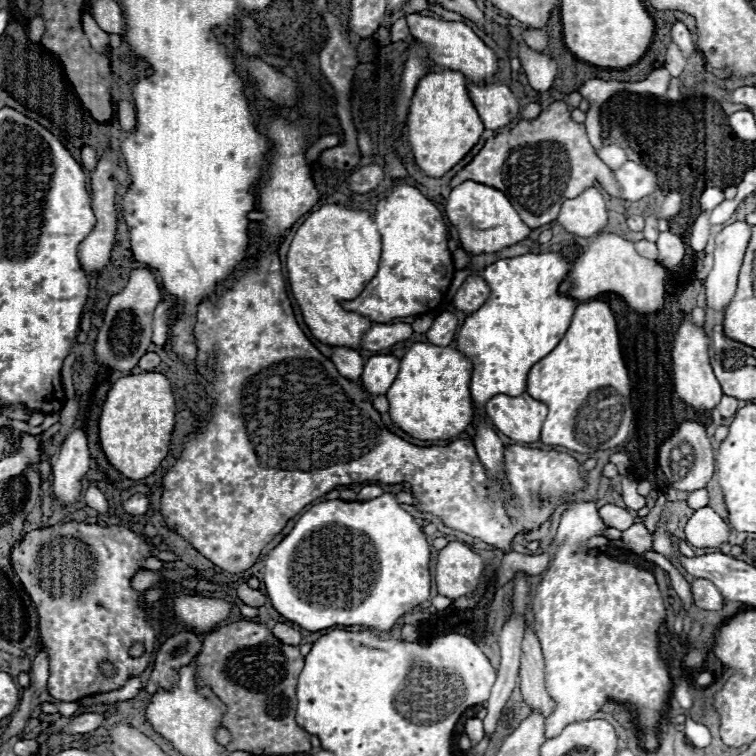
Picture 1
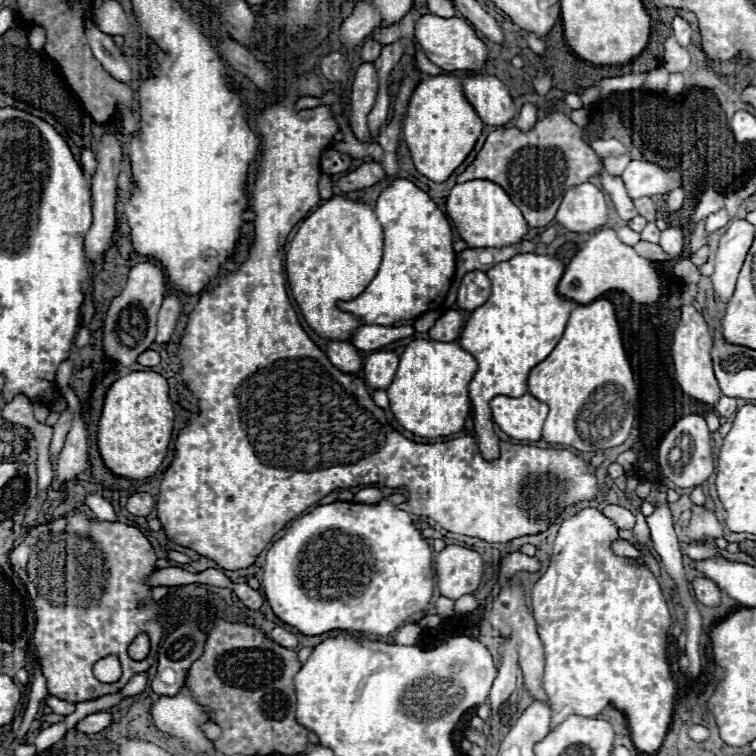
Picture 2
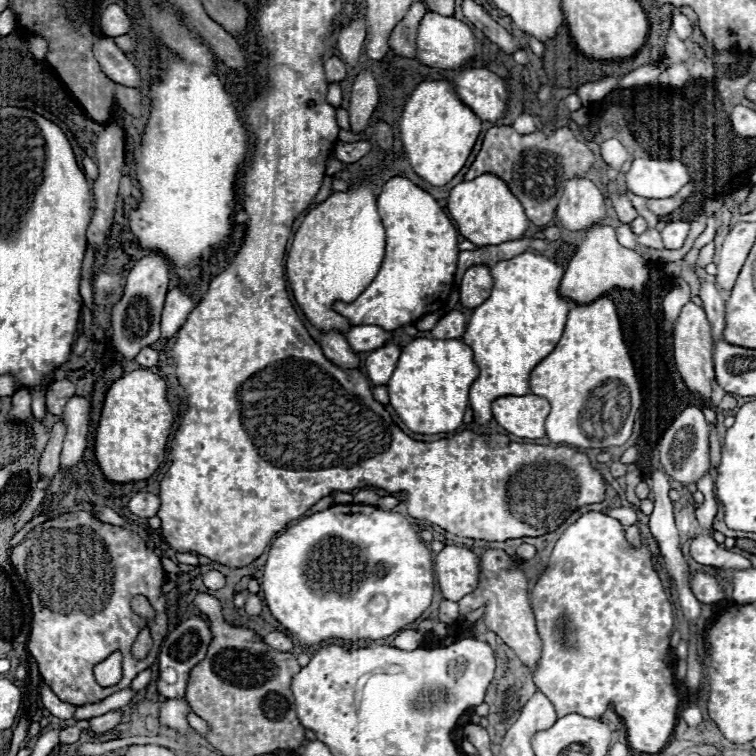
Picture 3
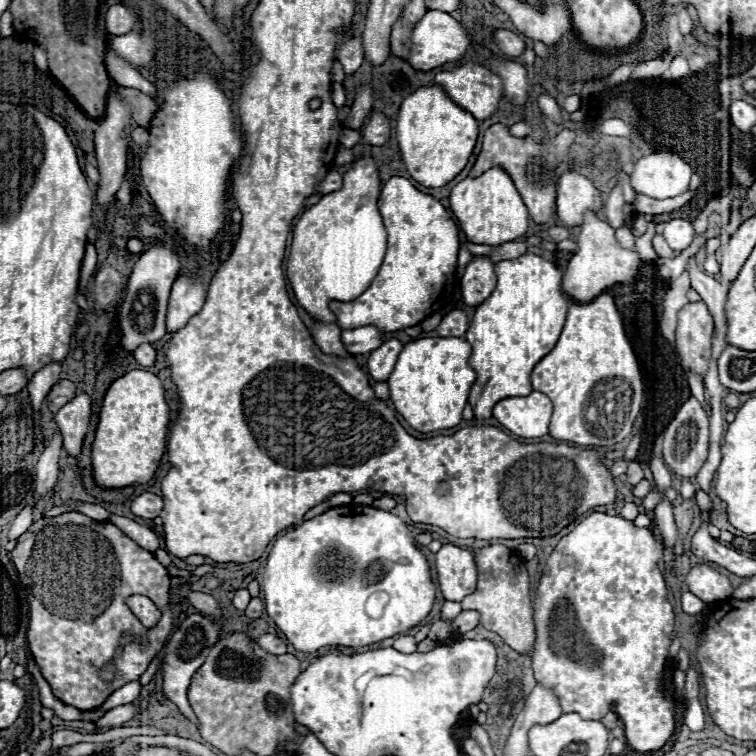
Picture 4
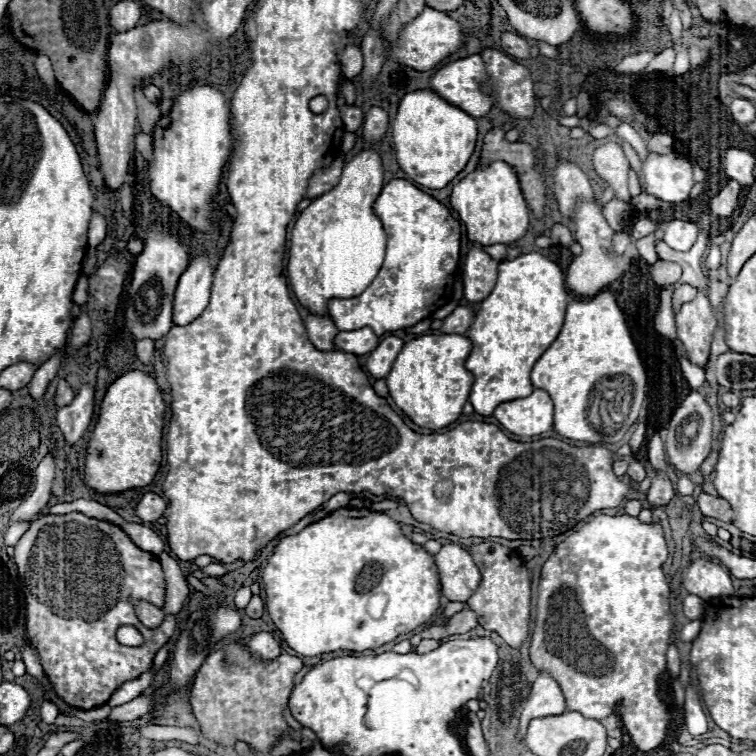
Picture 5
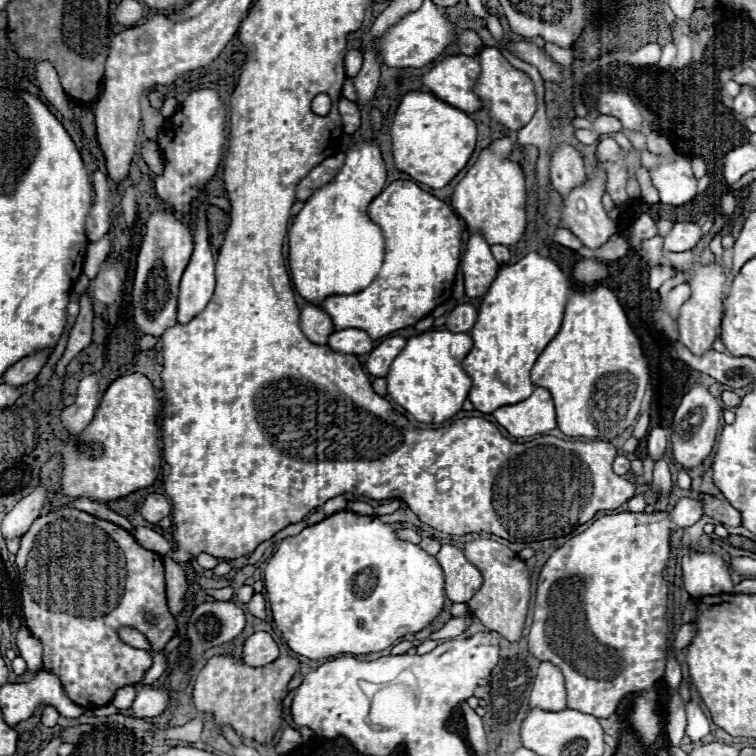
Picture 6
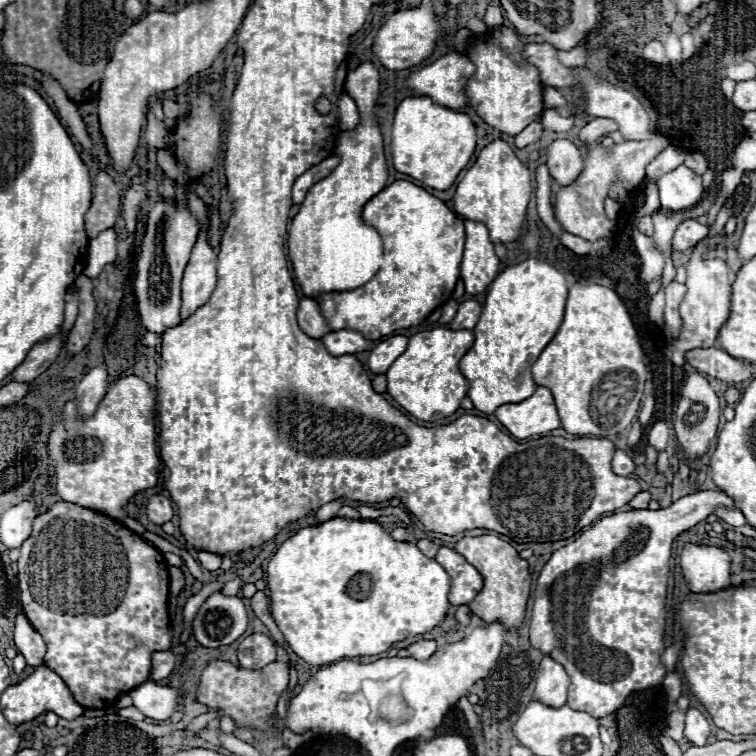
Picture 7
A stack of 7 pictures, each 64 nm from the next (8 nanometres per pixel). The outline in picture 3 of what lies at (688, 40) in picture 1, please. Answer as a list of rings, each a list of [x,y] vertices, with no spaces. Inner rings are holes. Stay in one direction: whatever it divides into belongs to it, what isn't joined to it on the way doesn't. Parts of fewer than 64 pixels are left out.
[[[678,14],[676,18],[674,18],[676,22],[672,22],[672,26],[674,26],[674,30],[676,30],[676,34],[682,38],[682,40],[686,40],[686,38],[690,38],[690,34],[692,34],[692,22],[688,22],[688,18],[684,16],[684,14]]]

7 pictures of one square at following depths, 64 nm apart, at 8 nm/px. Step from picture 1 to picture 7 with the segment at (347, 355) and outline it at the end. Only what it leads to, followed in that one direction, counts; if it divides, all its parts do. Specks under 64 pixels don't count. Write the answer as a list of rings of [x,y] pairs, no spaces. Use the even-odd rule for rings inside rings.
[[[302,298],[300,300],[300,308],[298,308],[298,324],[300,328],[310,336],[320,340],[324,334],[330,332],[326,320],[320,314],[318,304],[312,298]]]

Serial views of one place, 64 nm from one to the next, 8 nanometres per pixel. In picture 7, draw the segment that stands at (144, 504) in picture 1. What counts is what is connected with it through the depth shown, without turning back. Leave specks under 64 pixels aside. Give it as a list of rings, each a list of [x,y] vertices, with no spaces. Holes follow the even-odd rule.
[[[152,496],[148,506],[146,506],[146,512],[148,512],[148,518],[156,524],[166,524],[166,522],[172,522],[176,512],[174,512],[174,506],[172,502],[166,498],[166,496]]]

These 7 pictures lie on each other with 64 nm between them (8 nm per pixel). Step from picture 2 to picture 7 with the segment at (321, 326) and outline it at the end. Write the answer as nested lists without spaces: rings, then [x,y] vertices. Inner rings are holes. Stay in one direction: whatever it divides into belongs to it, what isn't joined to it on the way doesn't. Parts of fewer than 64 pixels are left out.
[[[362,62],[348,74],[344,88],[358,104],[360,122],[354,130],[338,134],[334,148],[334,154],[340,156],[338,166],[330,176],[308,190],[288,232],[288,256],[294,266],[294,276],[300,282],[302,292],[310,298],[316,298],[320,292],[354,290],[370,282],[382,264],[382,240],[378,232],[360,218],[362,206],[376,196],[388,180],[382,132],[374,114],[378,100],[376,66],[372,62]]]

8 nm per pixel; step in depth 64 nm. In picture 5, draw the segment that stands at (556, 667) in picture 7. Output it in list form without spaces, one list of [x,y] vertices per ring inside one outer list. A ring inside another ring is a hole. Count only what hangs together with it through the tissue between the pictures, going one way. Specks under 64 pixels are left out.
[[[548,672],[538,674],[538,678],[532,686],[532,692],[526,700],[526,706],[522,710],[522,716],[520,716],[518,736],[524,738],[530,718],[556,716],[556,714],[562,714],[564,710],[566,710],[566,702],[564,702],[564,694],[562,694],[558,682]]]

